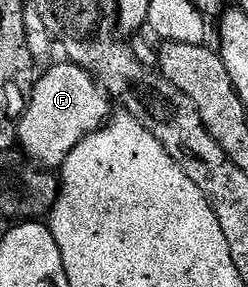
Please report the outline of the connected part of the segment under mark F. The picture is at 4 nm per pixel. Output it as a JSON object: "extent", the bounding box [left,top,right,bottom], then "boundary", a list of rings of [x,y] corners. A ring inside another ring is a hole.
{"extent":[18,63,112,170],"boundary":[[[51,63],[46,73],[34,82],[34,93],[18,123],[18,144],[26,151],[27,161],[46,170],[58,167],[74,152],[85,136],[93,137],[111,119],[112,101],[98,81],[79,64]]]}

